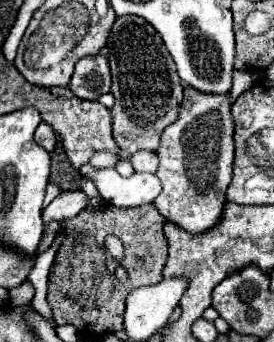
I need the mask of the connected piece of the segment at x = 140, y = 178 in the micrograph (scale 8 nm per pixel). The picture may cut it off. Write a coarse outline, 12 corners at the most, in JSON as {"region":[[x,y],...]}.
{"region":[[84,166],[112,206],[156,200],[160,180],[148,172],[124,178],[110,168]]}

